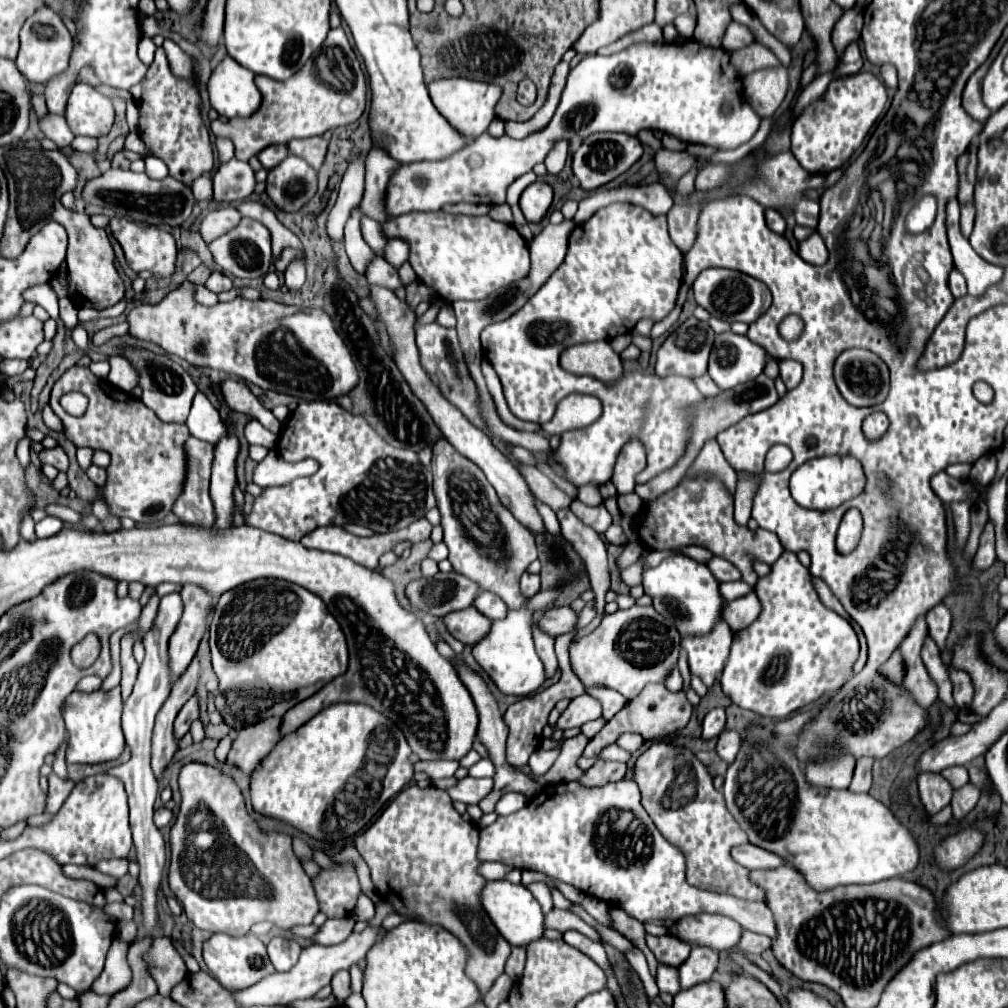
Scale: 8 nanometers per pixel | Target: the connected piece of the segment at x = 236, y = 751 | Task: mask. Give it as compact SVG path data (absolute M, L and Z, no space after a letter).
M270 717L268 721L260 721L250 725L238 733L238 739L232 743L228 753L228 763L242 769L244 775L252 775L252 771L262 763L262 759L274 749L280 741L280 719Z

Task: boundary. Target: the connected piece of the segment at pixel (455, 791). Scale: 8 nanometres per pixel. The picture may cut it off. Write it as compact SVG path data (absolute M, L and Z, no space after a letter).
M464 777L456 785L448 787L446 793L452 801L462 801L466 805L476 805L480 799L484 799L492 789L492 779L474 779Z

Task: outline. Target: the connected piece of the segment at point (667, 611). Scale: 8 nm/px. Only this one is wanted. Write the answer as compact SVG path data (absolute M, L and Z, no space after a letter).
M670 555L660 565L648 567L642 573L642 585L646 595L652 597L654 609L668 617L682 635L708 633L720 619L724 599L718 593L718 581L704 563L698 563L686 555Z

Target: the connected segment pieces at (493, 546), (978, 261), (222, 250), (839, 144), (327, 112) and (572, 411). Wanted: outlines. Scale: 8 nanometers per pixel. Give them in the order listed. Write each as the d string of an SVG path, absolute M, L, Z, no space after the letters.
M440 439L434 445L432 475L444 543L450 549L448 561L454 571L470 577L484 591L502 597L508 609L520 609L526 605L528 599L520 593L520 577L536 559L534 535L498 501L498 495L484 473L472 461L454 451L446 439Z
M950 199L946 205L946 227L948 227L948 241L950 241L954 265L966 277L968 295L982 297L990 285L996 285L1002 279L1004 267L984 261L970 247L968 239L960 231L960 205L956 199Z
M242 217L242 221L230 229L230 233L224 233L222 237L218 237L216 241L212 241L208 245L214 263L222 269L232 273L238 279L256 279L256 277L264 277L268 273L270 267L270 231L266 229L266 225L262 225L256 219L248 219Z
M856 73L834 79L822 97L814 99L792 125L792 153L808 173L830 173L842 167L862 147L866 135L884 113L888 93L872 73Z
M342 27L332 29L318 55L314 55L314 59L310 59L288 81L256 75L256 87L262 93L262 105L252 117L230 119L228 122L215 119L210 123L214 135L232 139L236 159L240 161L248 161L268 145L324 135L328 129L354 123L366 109L364 73Z
M572 393L558 403L556 415L542 425L548 435L560 435L570 429L581 429L592 424L602 414L602 404L594 396Z

